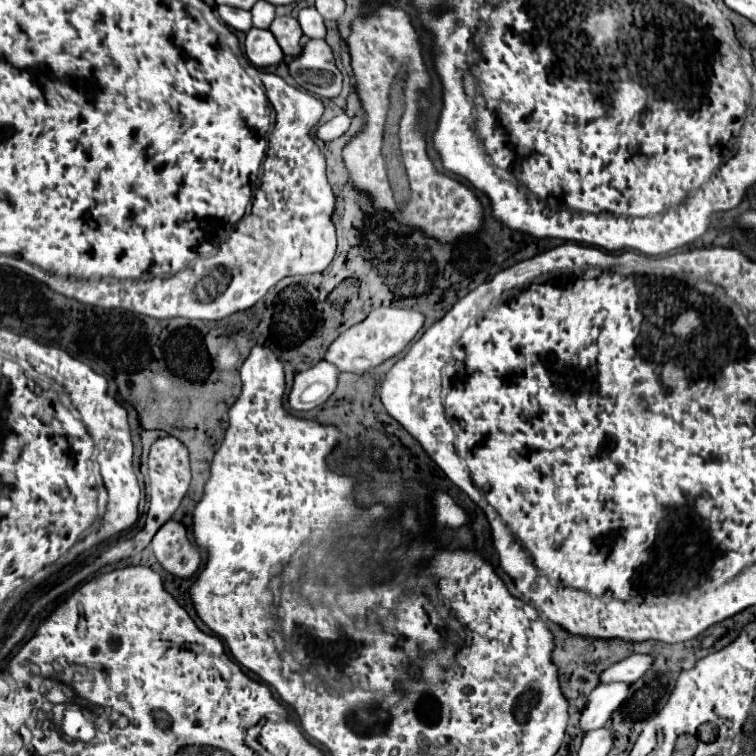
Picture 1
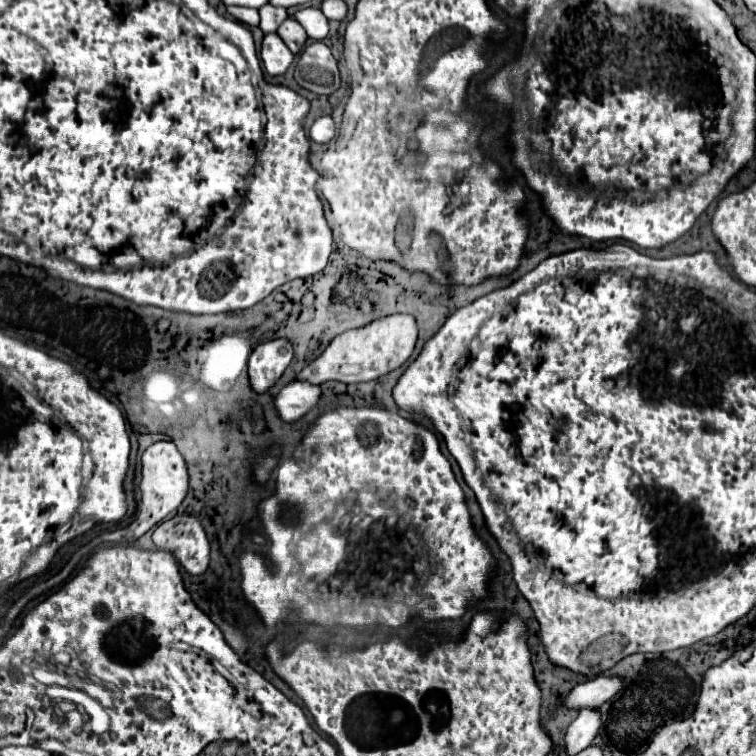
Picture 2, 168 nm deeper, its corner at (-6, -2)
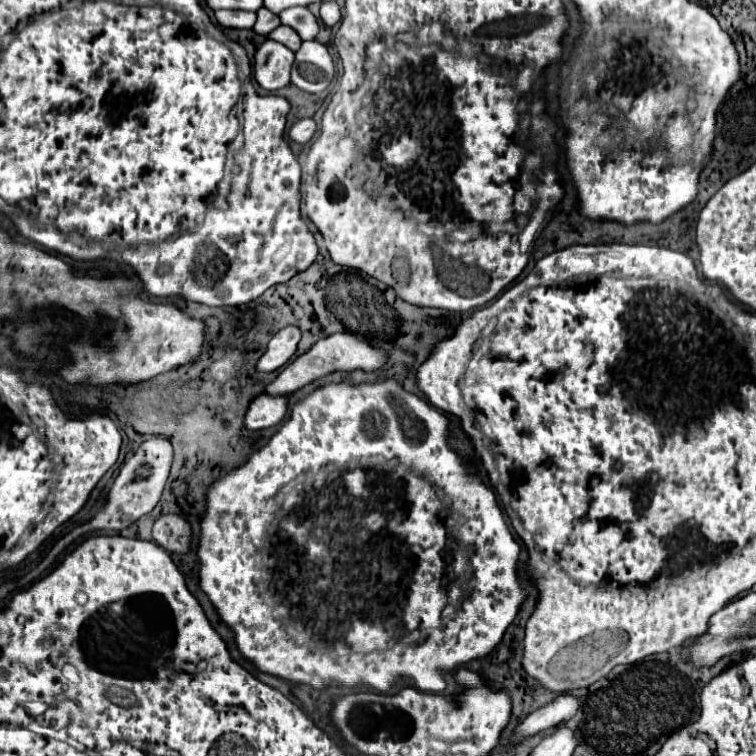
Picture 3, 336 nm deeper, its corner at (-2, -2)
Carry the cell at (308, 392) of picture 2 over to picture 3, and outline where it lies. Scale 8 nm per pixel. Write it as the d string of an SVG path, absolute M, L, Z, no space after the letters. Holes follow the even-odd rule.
M261 394L249 404L249 410L245 414L245 426L249 430L263 430L277 426L279 422L283 422L287 408L289 408L289 394L285 396Z

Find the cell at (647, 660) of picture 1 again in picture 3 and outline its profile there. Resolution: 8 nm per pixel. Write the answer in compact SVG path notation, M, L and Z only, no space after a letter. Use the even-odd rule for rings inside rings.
M565 692L559 694L555 700L551 700L547 706L531 712L519 726L517 732L513 736L513 742L519 742L521 738L533 736L541 730L549 730L549 728L557 728L561 724L565 724L567 720L571 720L577 710L581 708L581 698Z

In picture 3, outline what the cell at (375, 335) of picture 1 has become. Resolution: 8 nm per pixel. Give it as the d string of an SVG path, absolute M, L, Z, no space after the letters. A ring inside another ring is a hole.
M347 332L331 334L323 340L319 340L317 344L313 344L313 348L309 352L305 352L303 356L299 356L295 362L285 366L281 370L281 374L265 388L265 392L267 394L289 394L289 392L295 392L295 390L311 384L313 380L319 380L319 378L327 376L329 372L353 372L353 370L375 372L387 362L387 358L389 358L387 350L375 348L375 346L367 344L365 340L359 340L353 334L347 334Z

